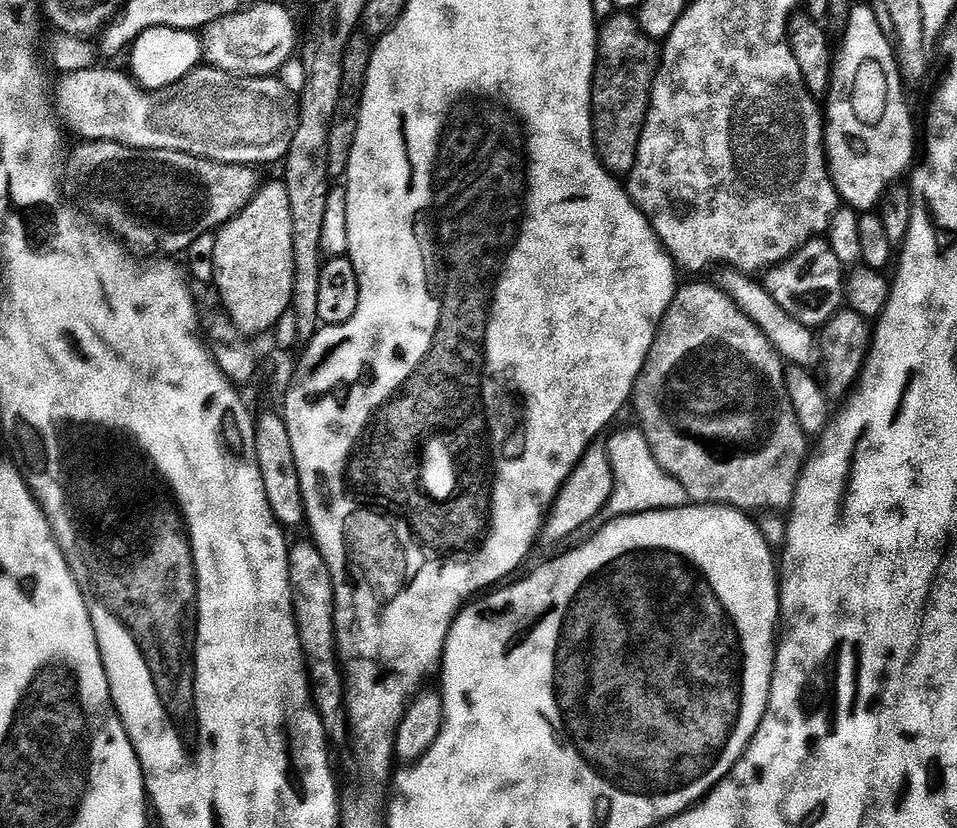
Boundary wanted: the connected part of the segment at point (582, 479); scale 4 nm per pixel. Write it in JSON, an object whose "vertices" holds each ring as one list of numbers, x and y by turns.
{"vertices":[[599,436,581,455,579,463,572,469,571,474,565,477,565,482,553,499,551,508,545,517,544,525,537,537,537,549,549,551,548,553,559,549,562,542,582,529,598,514,600,516,605,511,605,506,613,492,613,469,608,456,607,439]]}

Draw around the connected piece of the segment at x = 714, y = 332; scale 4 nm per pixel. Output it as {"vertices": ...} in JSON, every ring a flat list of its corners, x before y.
{"vertices":[[690,284,686,288,681,287,676,293,676,297,668,302,668,309,666,314,662,317,658,327,655,329,652,337,652,345,650,346,650,354,644,357,644,370,639,373,636,377,636,387,631,393,630,400,634,405,636,403,636,416,640,419,638,422,638,428,644,432,646,439,649,442,650,450,653,452,654,458,660,463,662,470,668,476,671,476,673,480,681,483,686,490,689,501,695,502,696,504,714,504,717,506,723,506,726,508,736,508,739,512,745,514,757,514,756,512,784,512,787,513,789,509,793,507,796,502,796,489,800,487,801,477,806,471,806,465,810,460,810,451,808,452,808,443,810,443,810,437,804,432,802,426,796,428,799,424,799,418,792,420,792,413,795,412,795,406,792,405,791,398,787,392,787,382,785,380,786,364,782,359,780,353,778,353,771,341,767,339,764,332,760,329,759,325,755,323,747,315,743,307,735,304,730,297,724,292,719,292,712,284]]}

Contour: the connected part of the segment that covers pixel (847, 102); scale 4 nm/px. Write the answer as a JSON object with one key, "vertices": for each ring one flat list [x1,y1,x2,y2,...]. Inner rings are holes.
{"vertices":[[872,24,872,36,866,36,866,38,852,38,852,44,850,44,850,51,848,51,848,53,846,53,845,57,847,59,849,59,847,62,849,62,848,64,848,76,850,79,850,83,848,86,848,91,846,96,844,96,844,99,842,99,839,104,834,104,831,106,830,108,830,114,828,113,828,121,827,124,825,125,825,133,824,133,824,145,825,145,825,156,828,159,828,163,829,163,829,172,831,174,831,178,832,181,834,181,835,183,835,188,839,190,839,194,841,196,841,201,847,206,850,207,853,211,865,214,865,213,873,213,877,208,876,206,879,204,880,200,883,198,884,196,884,192,887,190,888,186,890,183,896,181,898,178,902,177,910,168,915,156,916,156,916,127,917,125,915,124,914,120,902,120,902,124,904,124,904,126,902,126,902,132,900,132,900,138,898,139,887,139,887,138,881,138,881,140,877,140,878,136,876,133,881,133,883,131,883,129,885,130,886,134,894,134,894,130,892,130,892,124,890,124,890,122,888,122,888,120,884,120,883,124,879,124,878,120,876,120,876,114,886,114,886,110,884,110,884,112,882,112,882,108,886,108,886,102,888,102,888,104,890,104,890,100,886,100,886,98,888,98,888,96,886,96,886,94,884,94,884,92,886,92,886,90,882,90,882,88,884,88,884,86,882,86,882,76,888,72,890,72,890,74,886,74,886,76,890,76,890,82,892,82,892,86,894,86,894,70,899,70,899,62,895,56,895,47,894,46,886,46,886,44,884,44,884,41,886,40,882,40,882,38,880,38,882,34,878,34,878,32,876,32,876,28,874,28,874,24],[860,58,865,58,869,61,872,62,872,64,866,64,866,66,871,66,872,65,872,72,874,72,874,68,876,68,876,65,878,65,879,67,881,67,882,71,884,71,884,74,878,74,878,78,874,78,874,74,872,74,872,84,870,84,870,82,868,82,868,100,870,100,870,102,868,102,868,106,870,106,870,108,872,108,872,114,868,114,868,118,874,118,874,120,864,120,864,118,860,118,860,116,858,116,858,110,856,110,856,86,858,86,858,74,860,74,860,70,862,70,862,61,860,61]]}

